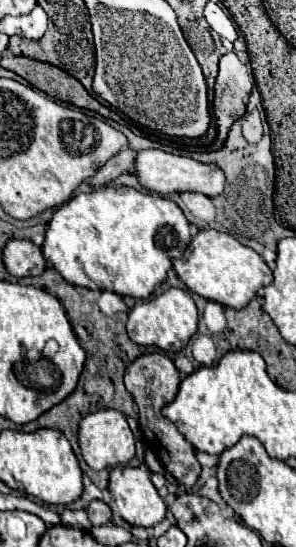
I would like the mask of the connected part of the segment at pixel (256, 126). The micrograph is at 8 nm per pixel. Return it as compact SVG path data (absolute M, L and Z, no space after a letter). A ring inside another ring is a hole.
M257 109L244 114L244 124L242 124L242 134L248 142L258 142L263 136L263 125Z

